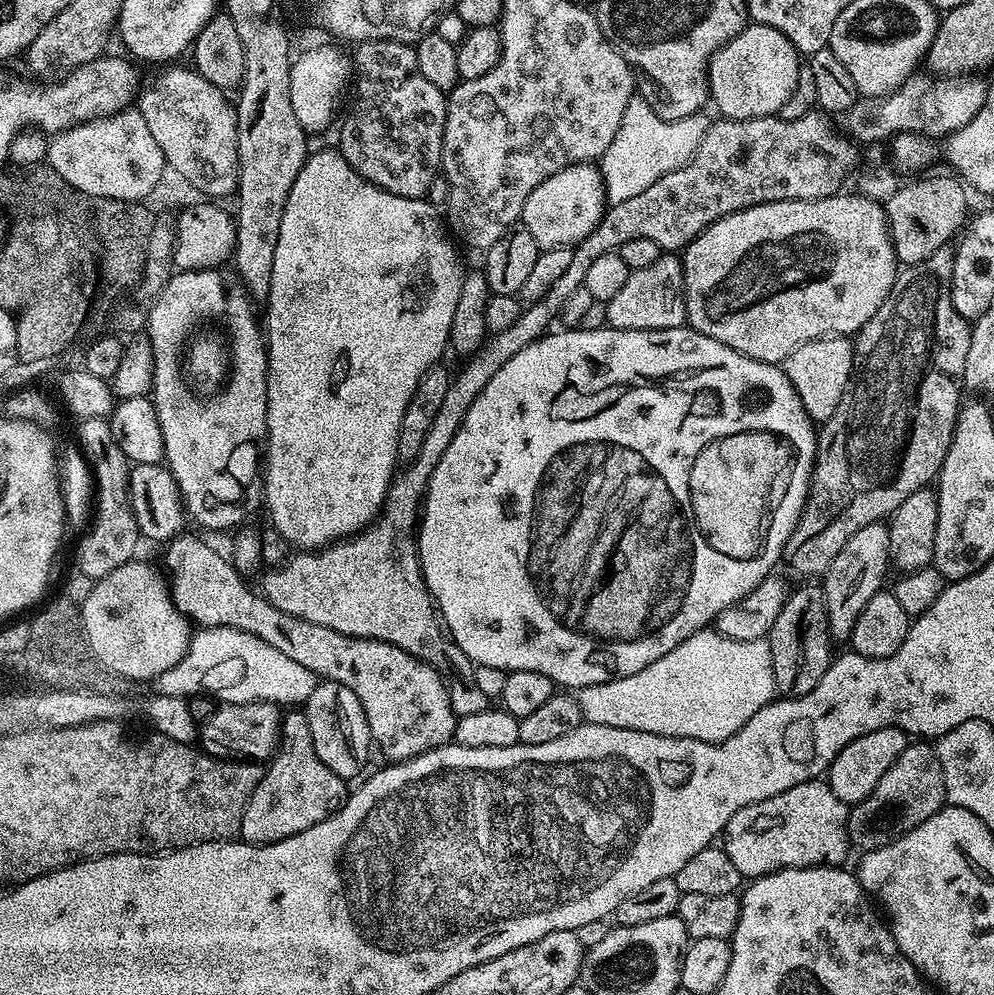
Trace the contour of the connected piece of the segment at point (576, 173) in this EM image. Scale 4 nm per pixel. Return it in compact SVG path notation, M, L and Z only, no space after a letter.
M595 163L571 164L558 174L546 178L526 198L521 216L522 226L530 230L541 251L573 248L586 238L599 224L608 206L604 190L604 175Z

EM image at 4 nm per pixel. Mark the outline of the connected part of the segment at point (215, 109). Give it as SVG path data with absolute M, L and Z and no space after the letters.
M174 68L164 73L154 84L154 90L145 89L138 98L136 108L146 120L154 142L162 150L165 163L178 168L184 176L208 198L228 196L237 191L240 180L240 155L237 150L237 112L225 89L198 75L195 69Z

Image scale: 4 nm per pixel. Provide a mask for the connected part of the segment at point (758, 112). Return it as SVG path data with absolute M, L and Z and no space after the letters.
M749 23L733 40L723 44L708 63L711 103L716 103L719 115L729 120L775 116L782 102L790 98L790 90L794 90L794 82L798 82L801 67L801 53L796 51L786 34L774 30L774 26Z

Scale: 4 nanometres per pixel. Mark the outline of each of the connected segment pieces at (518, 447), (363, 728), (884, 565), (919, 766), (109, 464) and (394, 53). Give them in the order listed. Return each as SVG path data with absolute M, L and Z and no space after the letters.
M607 326L588 327L559 330L560 332L549 331L539 340L519 350L518 354L510 358L508 362L500 364L497 372L485 384L483 382L478 398L474 398L450 446L446 446L446 454L442 454L438 466L434 466L434 474L428 483L428 491L422 499L422 515L418 520L418 555L421 572L435 607L438 609L438 615L446 620L452 631L453 643L461 648L463 654L469 656L474 665L498 666L508 672L538 670L538 674L546 674L546 678L550 678L553 684L564 690L579 690L586 686L605 684L620 676L638 674L638 670L646 670L650 662L658 662L658 658L670 654L674 646L686 642L686 638L690 638L694 633L707 629L715 621L716 616L722 614L722 610L726 610L726 606L737 604L742 597L748 596L750 590L754 590L754 586L762 582L762 578L773 575L775 568L772 567L776 563L778 565L781 563L786 542L790 534L794 534L794 526L802 514L808 497L808 486L812 483L812 466L816 462L818 439L814 421L808 417L808 412L802 406L783 367L758 362L754 358L746 358L738 354L738 350L687 326L670 330L618 330Z
M320 680L302 711L310 726L310 738L314 738L314 754L318 754L334 774L345 778L358 775L368 760L368 748L371 749L373 743L362 702L358 702L354 690L333 680Z
M887 523L862 526L858 534L838 550L834 562L822 574L824 580L824 612L828 615L826 632L833 641L851 641L854 622L858 622L858 614L862 614L866 602L874 598L885 587L884 575L890 572L888 551L890 550L890 534Z
M910 742L906 746L906 750L902 750L902 754L898 754L894 766L890 766L890 770L886 770L886 774L882 774L882 778L878 778L878 786L874 786L874 790L870 790L868 797L862 802L851 805L848 813L848 839L851 847L860 848L861 853L881 848L882 845L889 844L902 833L909 832L914 826L926 822L926 818L930 818L939 808L945 807L945 804L942 766L936 757L935 747L928 742Z
M107 419L86 420L79 427L79 447L94 469L95 499L91 523L79 537L81 540L76 548L74 568L95 582L110 574L110 570L118 570L118 566L133 559L137 555L136 547L142 544L142 537L132 509L132 498L128 493L130 461L127 454L120 449L111 423Z
M365 40L357 48L360 49L354 52L356 105L340 128L338 151L359 176L366 178L374 186L411 200L427 197L430 182L434 182L441 171L440 159L448 114L445 93L422 78L413 45L393 40Z

